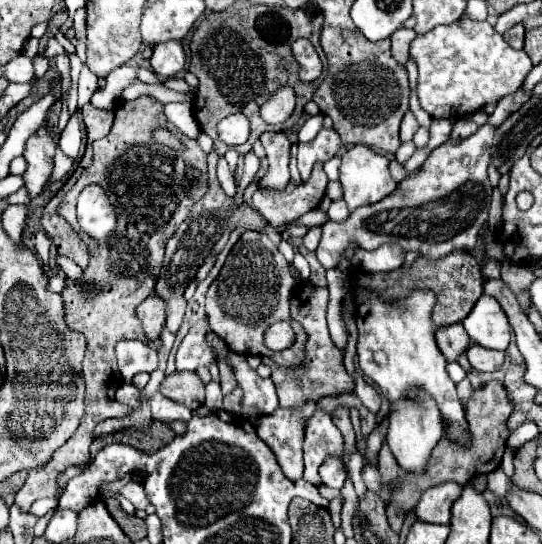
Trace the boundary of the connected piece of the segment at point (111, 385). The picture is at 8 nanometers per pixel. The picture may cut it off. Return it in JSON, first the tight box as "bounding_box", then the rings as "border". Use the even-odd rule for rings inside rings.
{"bounding_box":[17,97,207,511],"border":[[[139,97],[135,101],[119,101],[115,107],[115,123],[111,133],[105,139],[93,143],[93,161],[79,175],[73,189],[67,191],[65,199],[59,205],[59,215],[69,221],[69,225],[81,235],[89,247],[89,265],[83,271],[81,279],[65,279],[65,289],[61,291],[65,303],[65,323],[71,331],[79,331],[87,339],[87,351],[83,359],[81,377],[85,379],[85,415],[79,429],[73,437],[53,455],[47,467],[39,471],[29,471],[25,485],[17,491],[17,505],[25,511],[33,501],[41,497],[59,495],[59,475],[67,467],[85,467],[89,457],[89,445],[97,423],[111,417],[127,417],[131,411],[115,411],[113,395],[121,385],[121,371],[115,361],[115,343],[121,339],[139,339],[151,349],[161,347],[161,339],[149,341],[143,333],[141,321],[135,315],[135,309],[145,301],[157,283],[157,275],[163,265],[165,243],[173,237],[181,221],[189,215],[193,203],[197,203],[207,189],[207,155],[201,151],[197,141],[183,137],[185,151],[179,153],[179,159],[185,169],[173,169],[171,155],[155,157],[155,151],[145,151],[145,145],[153,141],[153,127],[165,127],[173,131],[173,125],[163,115],[163,105],[153,97]],[[87,185],[99,185],[107,191],[109,199],[117,211],[117,231],[109,237],[109,243],[97,243],[89,239],[75,219],[77,195]]]}

